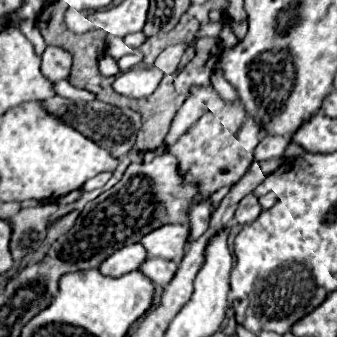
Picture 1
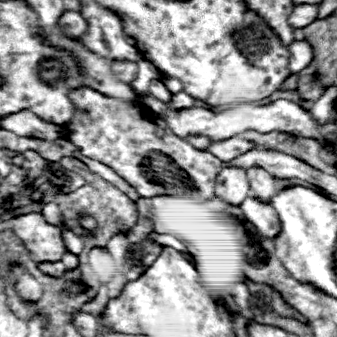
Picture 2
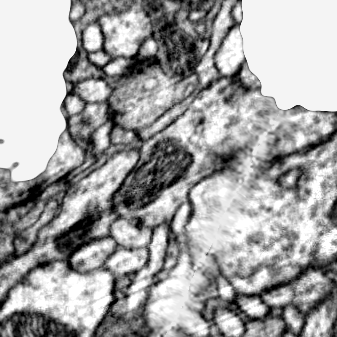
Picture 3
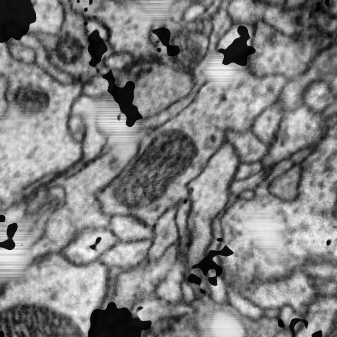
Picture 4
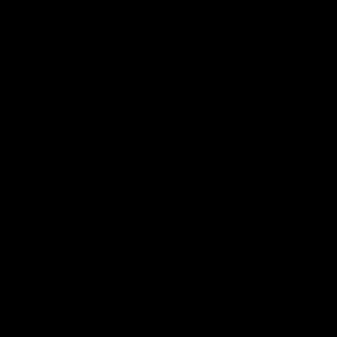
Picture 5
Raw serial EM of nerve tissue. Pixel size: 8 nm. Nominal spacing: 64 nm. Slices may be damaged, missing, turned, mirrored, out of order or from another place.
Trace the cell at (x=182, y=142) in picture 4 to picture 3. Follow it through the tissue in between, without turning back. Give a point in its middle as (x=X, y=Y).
(x=203, y=139)

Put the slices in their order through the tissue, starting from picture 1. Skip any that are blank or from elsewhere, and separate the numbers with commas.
1, 2, 3, 4

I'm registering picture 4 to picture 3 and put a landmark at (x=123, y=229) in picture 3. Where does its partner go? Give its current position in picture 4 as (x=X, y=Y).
(x=126, y=223)

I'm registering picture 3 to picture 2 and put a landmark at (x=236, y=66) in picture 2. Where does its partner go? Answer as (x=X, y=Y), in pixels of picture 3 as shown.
(x=258, y=250)

